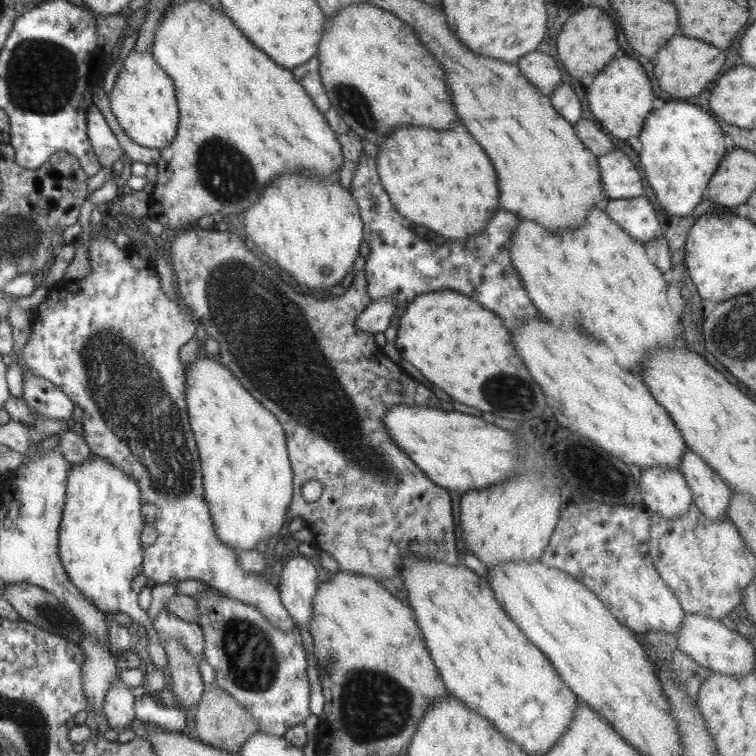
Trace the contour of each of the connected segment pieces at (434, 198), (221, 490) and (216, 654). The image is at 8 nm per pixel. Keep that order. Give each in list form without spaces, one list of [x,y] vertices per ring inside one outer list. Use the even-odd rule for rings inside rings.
[[[453,124],[453,128],[445,132],[403,126],[397,128],[393,134],[387,135],[385,140],[379,140],[379,144],[375,146],[377,148],[375,170],[379,183],[385,189],[393,208],[410,222],[415,222],[416,225],[421,225],[445,239],[463,240],[481,232],[489,216],[497,210],[499,192],[493,166],[461,124]]]
[[[204,356],[195,358],[184,368],[186,411],[199,457],[203,498],[208,506],[215,536],[227,548],[235,551],[251,550],[259,540],[277,535],[288,516],[287,506],[292,496],[292,470],[283,428],[275,416],[265,410],[219,361]]]
[[[215,590],[206,591],[205,593],[200,593],[197,596],[193,596],[196,600],[198,609],[198,622],[199,628],[202,630],[202,636],[204,639],[204,648],[202,651],[203,657],[207,660],[207,664],[214,668],[215,672],[215,683],[216,687],[225,690],[229,696],[232,696],[240,706],[256,721],[258,725],[258,732],[263,734],[271,734],[273,736],[282,736],[282,734],[288,728],[295,725],[302,725],[307,716],[310,715],[308,708],[309,700],[309,689],[308,680],[306,677],[306,666],[307,658],[306,654],[302,648],[301,636],[297,628],[293,631],[281,631],[277,629],[273,624],[269,623],[255,608],[239,602],[233,599],[227,598],[225,595],[219,595]]]

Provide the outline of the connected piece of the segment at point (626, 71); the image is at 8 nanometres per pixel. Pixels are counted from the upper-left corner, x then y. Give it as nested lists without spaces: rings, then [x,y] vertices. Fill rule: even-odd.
[[[627,56],[611,59],[594,78],[595,80],[587,80],[584,83],[584,90],[595,123],[619,140],[627,140],[630,136],[637,137],[642,130],[645,117],[651,112],[653,100],[651,85],[639,62]]]

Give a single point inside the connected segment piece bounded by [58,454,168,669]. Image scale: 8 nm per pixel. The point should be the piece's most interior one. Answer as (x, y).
(99, 546)

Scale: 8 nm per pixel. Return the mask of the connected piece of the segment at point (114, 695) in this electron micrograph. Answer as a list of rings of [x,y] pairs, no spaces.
[[[119,678],[109,685],[109,691],[105,693],[105,701],[102,705],[102,712],[109,728],[118,732],[132,722],[133,700],[135,697],[131,694],[130,688],[121,683]]]

